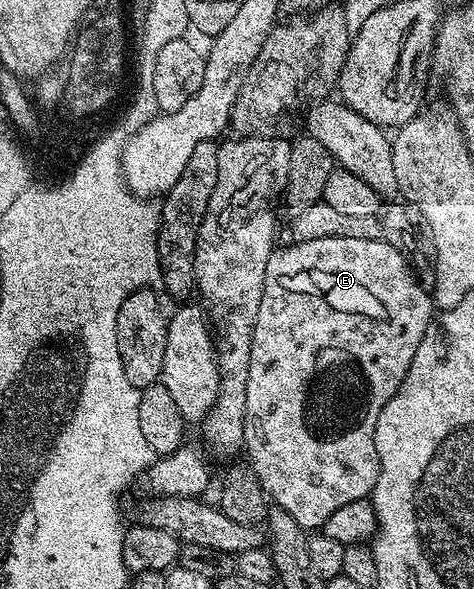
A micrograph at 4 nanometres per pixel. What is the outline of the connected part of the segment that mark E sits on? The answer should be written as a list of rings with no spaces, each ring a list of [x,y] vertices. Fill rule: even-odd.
[[[315,238],[314,240],[306,240],[305,242],[292,242],[281,248],[273,249],[272,259],[266,264],[266,280],[264,281],[264,291],[262,292],[262,304],[258,312],[258,320],[256,327],[252,333],[252,347],[250,348],[250,360],[248,361],[248,381],[245,384],[245,404],[250,408],[250,420],[244,423],[244,433],[246,435],[247,445],[252,445],[254,453],[260,457],[260,463],[255,463],[254,469],[257,478],[264,485],[265,491],[270,495],[271,501],[275,503],[279,509],[284,510],[290,516],[294,516],[297,524],[309,532],[316,532],[323,527],[326,520],[330,520],[330,516],[334,516],[334,512],[338,512],[338,508],[342,508],[342,504],[350,504],[359,498],[368,498],[380,475],[380,457],[376,451],[376,425],[378,424],[378,416],[382,412],[382,408],[394,396],[394,392],[400,387],[403,382],[406,372],[410,368],[410,360],[414,360],[414,352],[418,352],[418,344],[422,340],[422,336],[427,332],[428,327],[434,322],[434,303],[427,289],[416,283],[416,278],[413,267],[410,265],[407,258],[393,248],[390,243],[381,239],[374,240],[354,240],[353,238]]]

